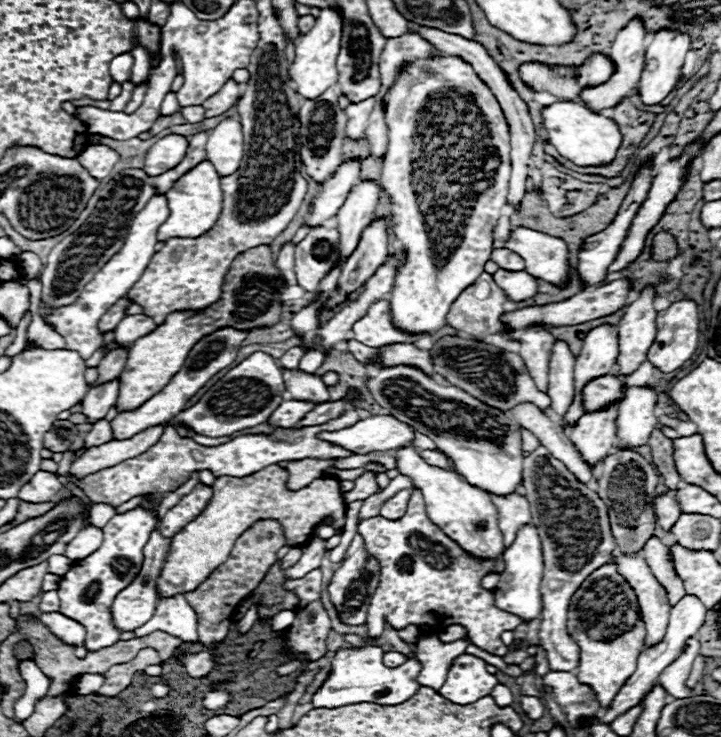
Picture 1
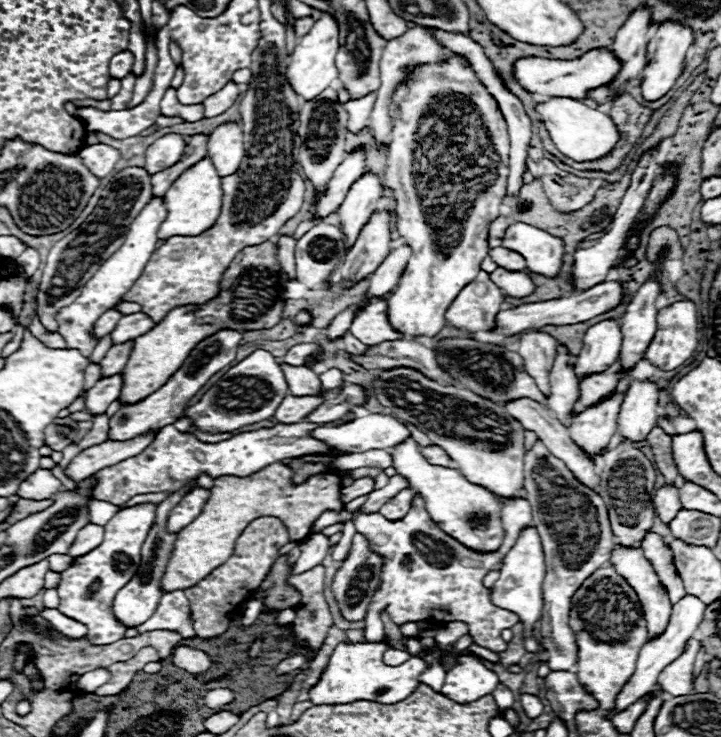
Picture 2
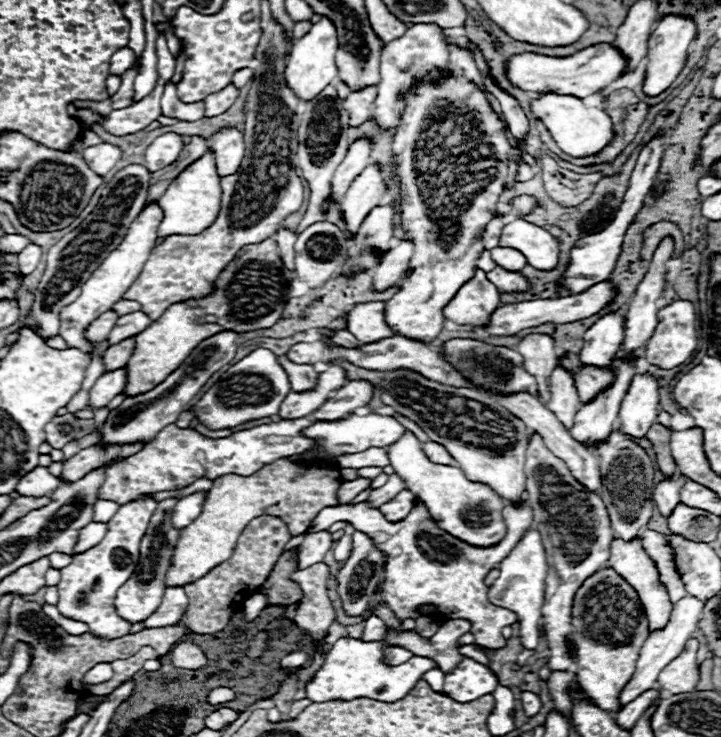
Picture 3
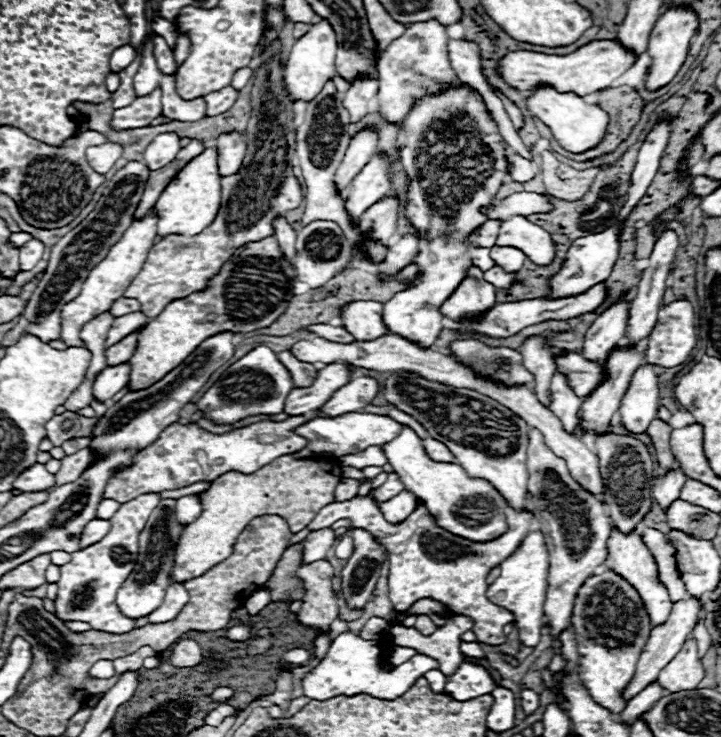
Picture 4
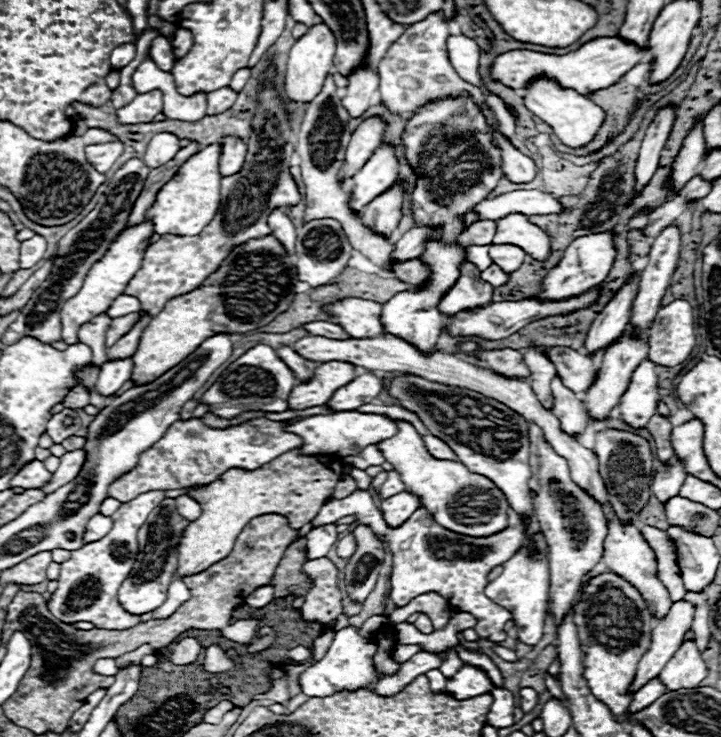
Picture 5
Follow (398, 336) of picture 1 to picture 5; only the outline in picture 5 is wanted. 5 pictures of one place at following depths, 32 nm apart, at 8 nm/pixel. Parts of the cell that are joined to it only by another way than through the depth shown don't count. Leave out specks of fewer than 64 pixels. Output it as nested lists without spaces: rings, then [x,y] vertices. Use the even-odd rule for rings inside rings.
[[[344,298],[322,306],[352,338],[372,338],[384,332],[380,324],[382,304],[362,298]]]

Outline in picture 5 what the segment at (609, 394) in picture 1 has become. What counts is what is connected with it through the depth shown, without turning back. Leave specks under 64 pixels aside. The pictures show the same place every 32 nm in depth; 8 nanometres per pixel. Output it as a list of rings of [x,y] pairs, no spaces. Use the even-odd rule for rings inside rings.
[[[546,346],[544,354],[552,360],[558,376],[568,388],[572,388],[578,394],[588,390],[596,374],[596,364],[592,358],[564,346]]]

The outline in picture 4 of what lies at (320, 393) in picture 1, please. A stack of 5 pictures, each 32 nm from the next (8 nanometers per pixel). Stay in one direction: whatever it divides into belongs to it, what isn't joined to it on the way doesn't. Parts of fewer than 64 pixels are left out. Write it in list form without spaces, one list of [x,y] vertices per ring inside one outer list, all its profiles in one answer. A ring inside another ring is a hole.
[[[290,350],[278,352],[278,360],[280,360],[280,362],[288,368],[288,372],[292,374],[294,386],[310,386],[310,384],[314,382],[314,378],[316,378],[316,368],[314,368],[314,364],[296,360]]]

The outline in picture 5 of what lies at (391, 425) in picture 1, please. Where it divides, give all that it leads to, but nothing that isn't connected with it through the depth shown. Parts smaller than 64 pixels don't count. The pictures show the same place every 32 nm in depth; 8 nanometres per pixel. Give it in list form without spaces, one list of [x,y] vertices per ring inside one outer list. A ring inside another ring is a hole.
[[[334,412],[334,414],[316,414],[308,418],[300,418],[286,426],[288,432],[296,432],[304,440],[304,454],[340,454],[354,456],[362,448],[370,444],[378,444],[384,438],[390,438],[398,432],[398,426],[380,414],[364,414],[364,412]]]

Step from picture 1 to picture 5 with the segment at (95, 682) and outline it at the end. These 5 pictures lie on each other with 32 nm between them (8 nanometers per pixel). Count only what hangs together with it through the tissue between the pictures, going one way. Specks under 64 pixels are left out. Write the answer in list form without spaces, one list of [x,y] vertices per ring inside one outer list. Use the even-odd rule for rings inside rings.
[[[106,658],[106,660],[98,660],[96,662],[96,668],[94,668],[96,672],[100,672],[100,674],[106,674],[106,676],[114,676],[118,671],[116,666],[116,660],[114,658]]]

